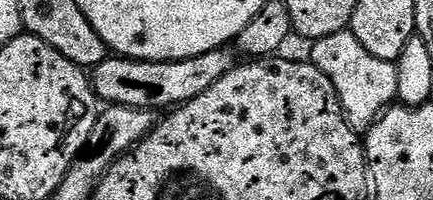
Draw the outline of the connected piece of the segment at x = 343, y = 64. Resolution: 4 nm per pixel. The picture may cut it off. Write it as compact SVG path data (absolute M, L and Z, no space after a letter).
M349 28L333 32L333 36L316 38L310 46L309 61L321 68L321 72L325 72L329 80L333 80L333 88L337 88L337 96L343 105L343 113L347 115L347 123L360 132L370 130L376 118L397 99L396 63L377 60L373 52L365 52L365 48Z

